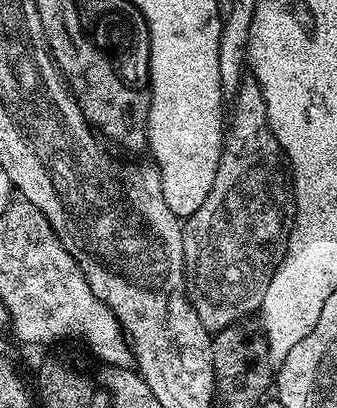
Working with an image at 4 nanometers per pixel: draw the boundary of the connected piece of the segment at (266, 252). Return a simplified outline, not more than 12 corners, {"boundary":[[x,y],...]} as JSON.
{"boundary":[[262,89],[234,96],[214,185],[183,220],[209,333],[259,312],[293,198]]}

